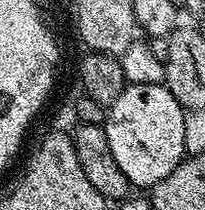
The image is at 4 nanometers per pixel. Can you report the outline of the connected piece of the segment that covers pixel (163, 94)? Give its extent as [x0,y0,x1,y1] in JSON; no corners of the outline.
[103,84,186,187]

